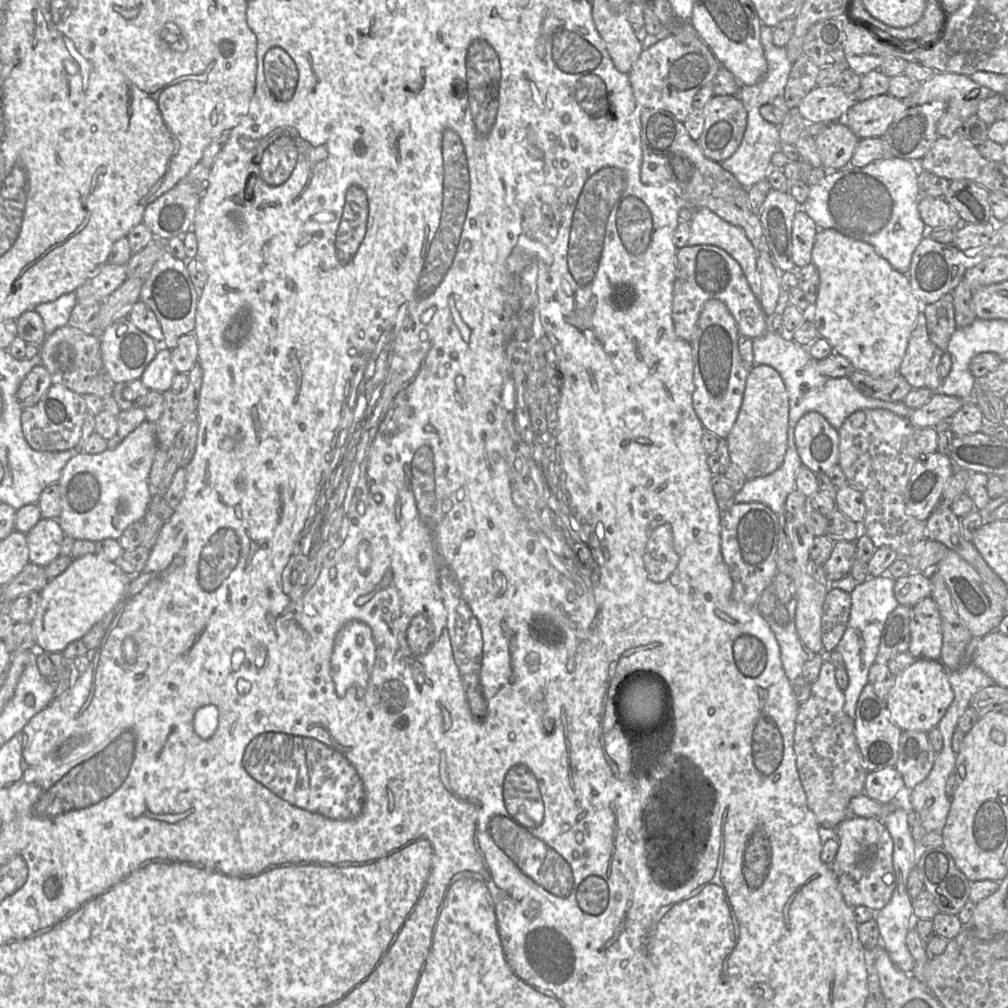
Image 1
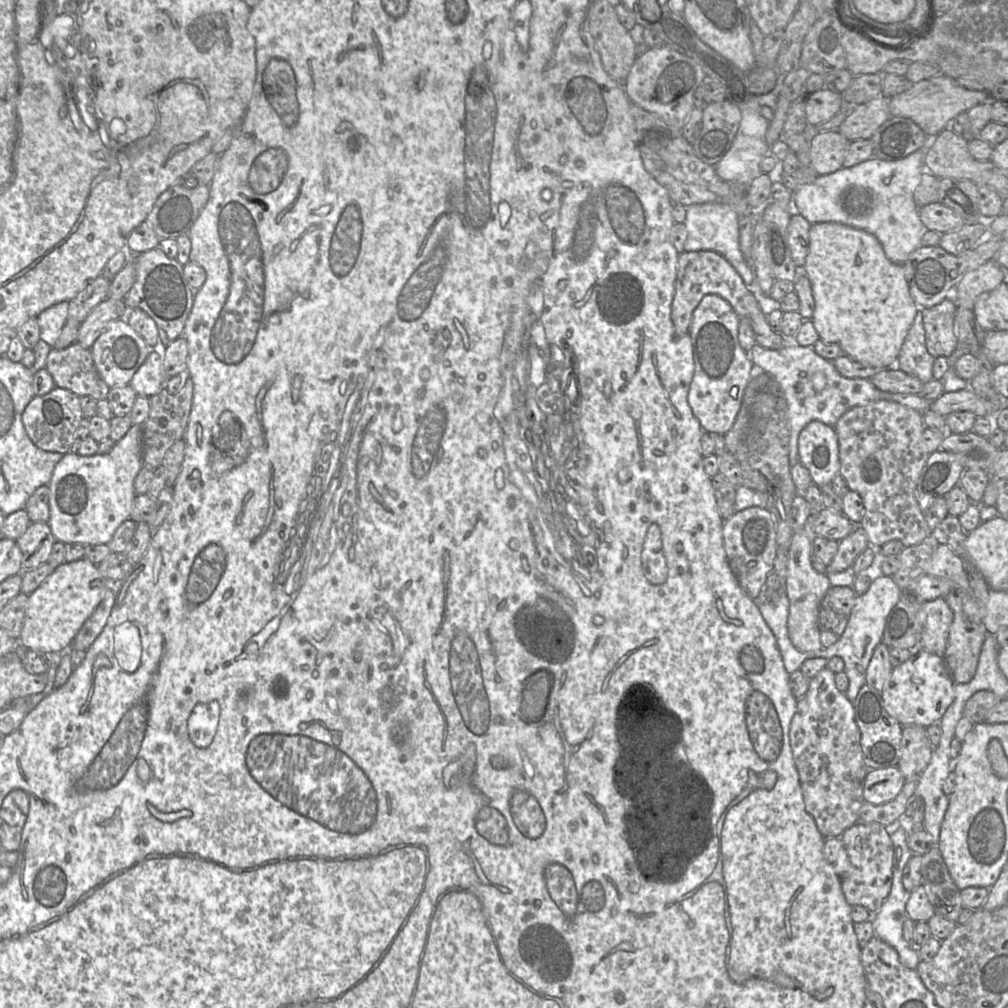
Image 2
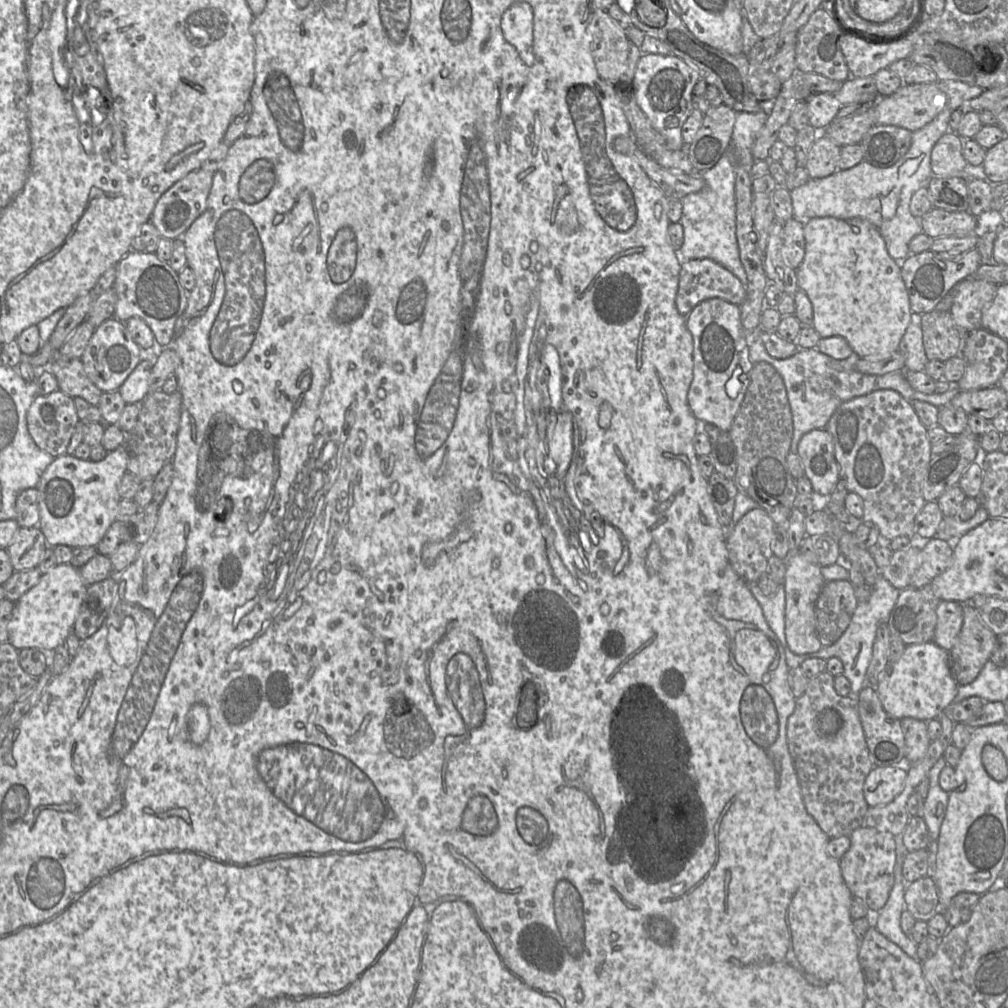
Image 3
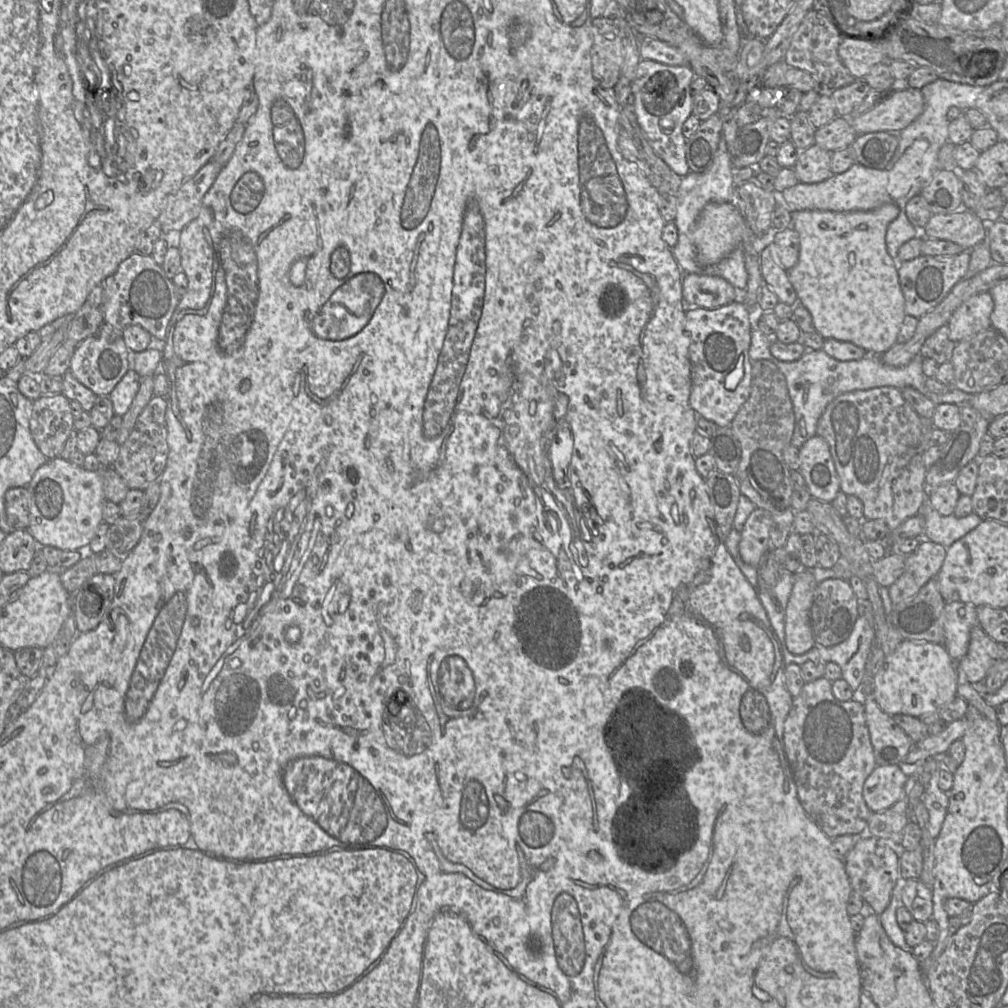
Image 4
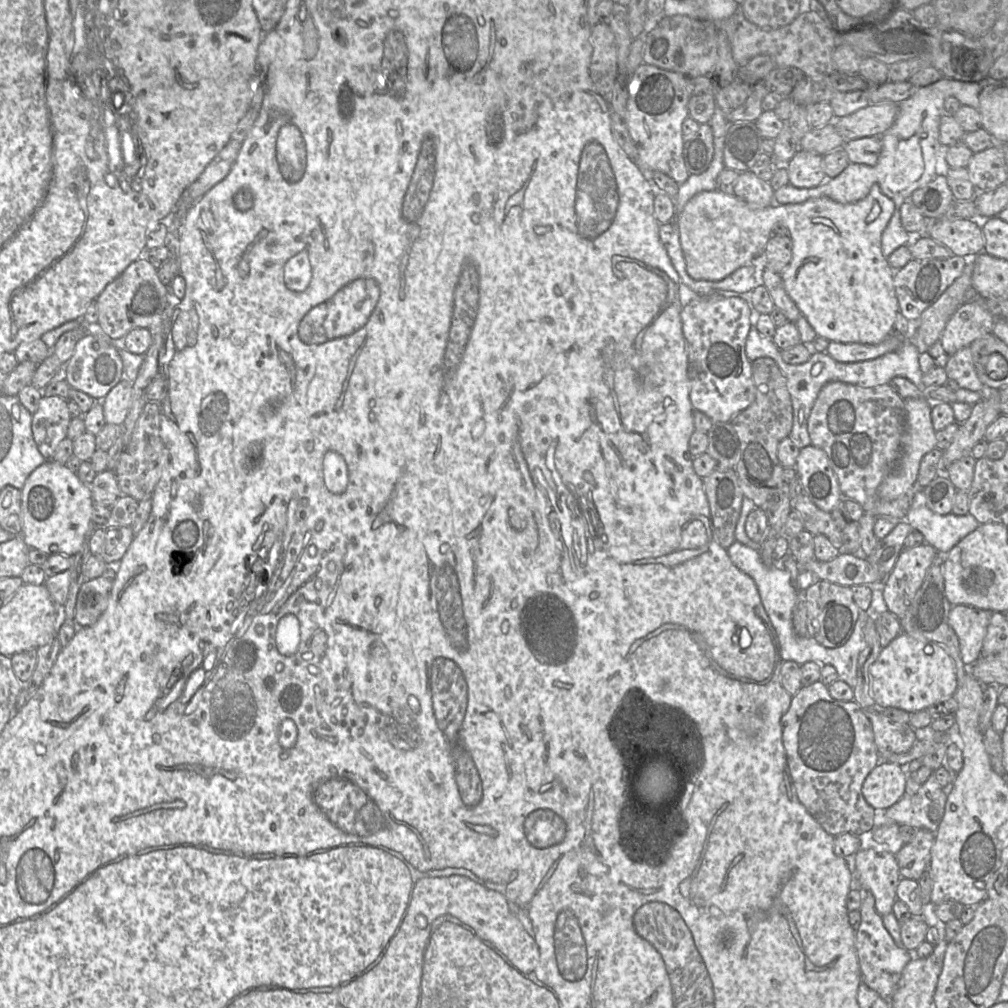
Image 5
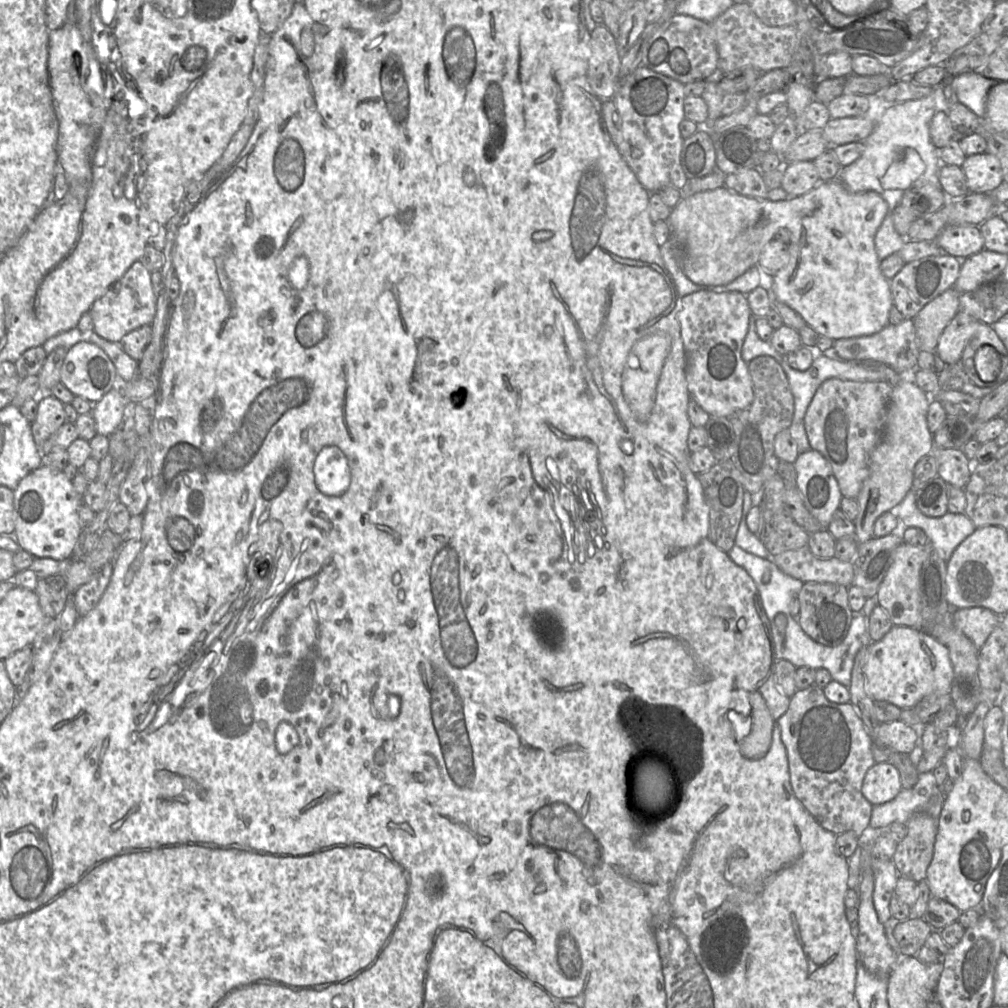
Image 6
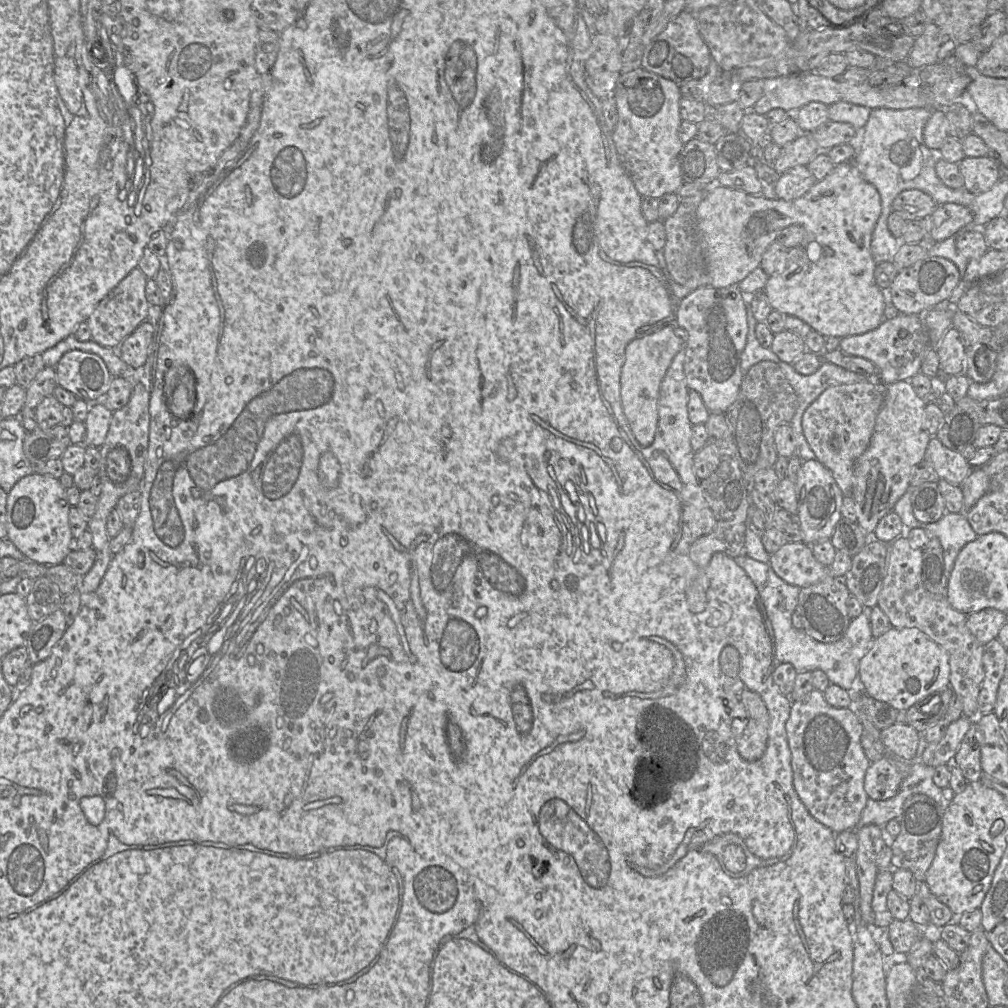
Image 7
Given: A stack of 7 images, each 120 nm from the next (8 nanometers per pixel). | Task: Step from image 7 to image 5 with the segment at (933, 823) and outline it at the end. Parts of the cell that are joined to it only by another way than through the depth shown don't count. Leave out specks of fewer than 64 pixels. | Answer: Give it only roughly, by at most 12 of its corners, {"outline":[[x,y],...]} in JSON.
{"outline":[[918,828],[895,854],[901,878],[929,867],[935,834]]}

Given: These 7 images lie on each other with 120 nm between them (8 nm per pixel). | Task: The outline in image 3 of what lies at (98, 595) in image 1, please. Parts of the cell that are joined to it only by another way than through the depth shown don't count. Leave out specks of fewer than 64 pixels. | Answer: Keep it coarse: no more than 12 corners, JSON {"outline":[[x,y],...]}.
{"outline":[[56,564],[15,602],[8,642],[54,651],[87,585]]}

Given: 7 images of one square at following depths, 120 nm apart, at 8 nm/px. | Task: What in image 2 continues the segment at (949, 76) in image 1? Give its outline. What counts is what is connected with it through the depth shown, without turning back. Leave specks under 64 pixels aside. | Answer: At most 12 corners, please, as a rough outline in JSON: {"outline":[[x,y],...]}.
{"outline":[[944,74],[889,99],[892,116],[928,138],[960,113],[994,100]]}

